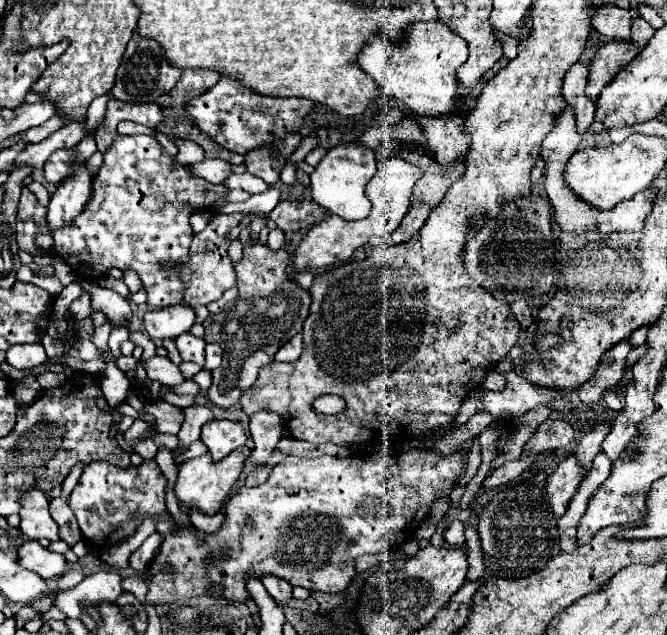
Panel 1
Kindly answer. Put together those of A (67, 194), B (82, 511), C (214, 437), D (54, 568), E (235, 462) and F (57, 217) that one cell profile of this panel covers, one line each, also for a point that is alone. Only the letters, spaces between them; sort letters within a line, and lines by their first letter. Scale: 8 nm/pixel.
A F
B
C
D
E

